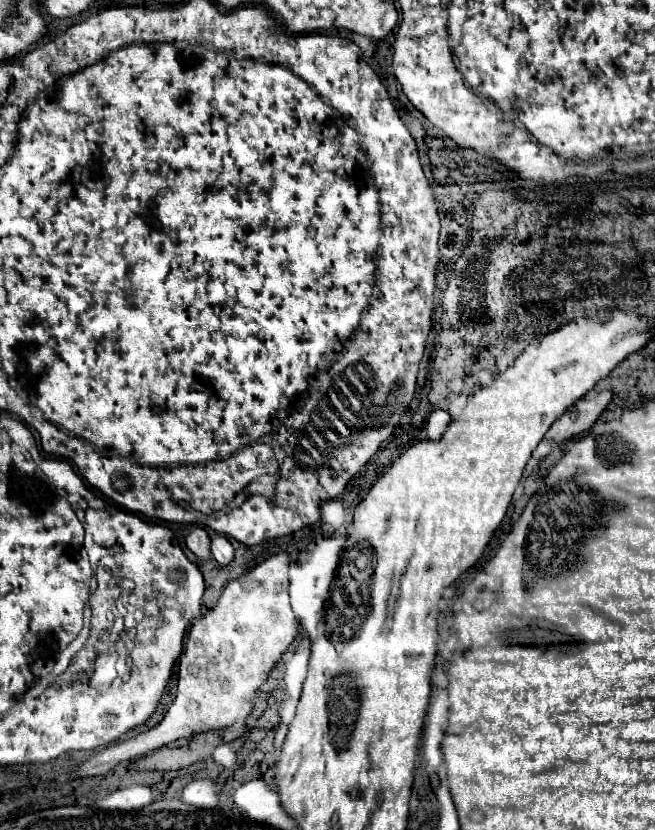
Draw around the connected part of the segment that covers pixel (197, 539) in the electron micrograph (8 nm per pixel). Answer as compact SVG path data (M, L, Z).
M196 527L188 537L186 537L186 547L198 557L198 559L208 559L210 557L210 537L202 527Z

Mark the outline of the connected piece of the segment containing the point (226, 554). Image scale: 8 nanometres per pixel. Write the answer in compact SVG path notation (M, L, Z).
M216 535L212 539L212 557L220 563L220 565L228 565L234 559L234 549L230 545L230 541L222 535Z

